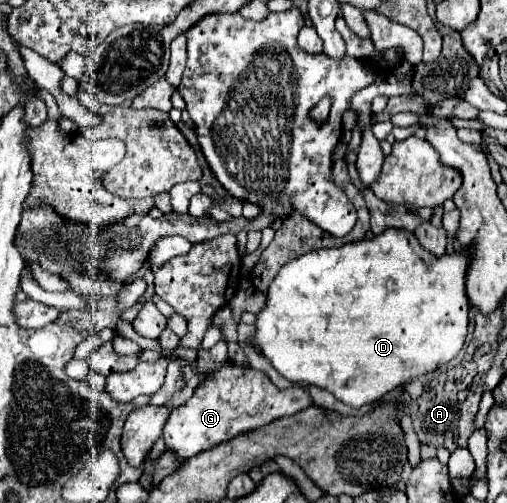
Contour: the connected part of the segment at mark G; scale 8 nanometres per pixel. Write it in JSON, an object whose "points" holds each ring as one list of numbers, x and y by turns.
{"points":[[226,361,214,375,206,375,206,383,202,383,178,411,170,413,162,435,168,449,176,451,180,459,188,459,240,433,258,429,278,417,294,415,310,405,312,395,308,389,278,389,266,373]]}

